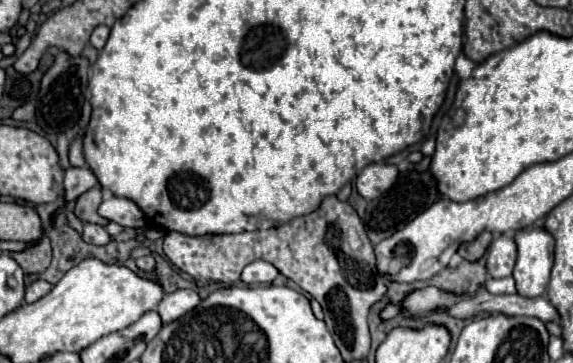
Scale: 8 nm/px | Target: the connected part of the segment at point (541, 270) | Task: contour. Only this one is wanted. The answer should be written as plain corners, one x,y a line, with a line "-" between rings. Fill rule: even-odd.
535,228
531,232
519,230
515,234
515,244
517,264
513,278
517,284
517,294
523,298
541,298
547,290
553,268
555,240
545,228

